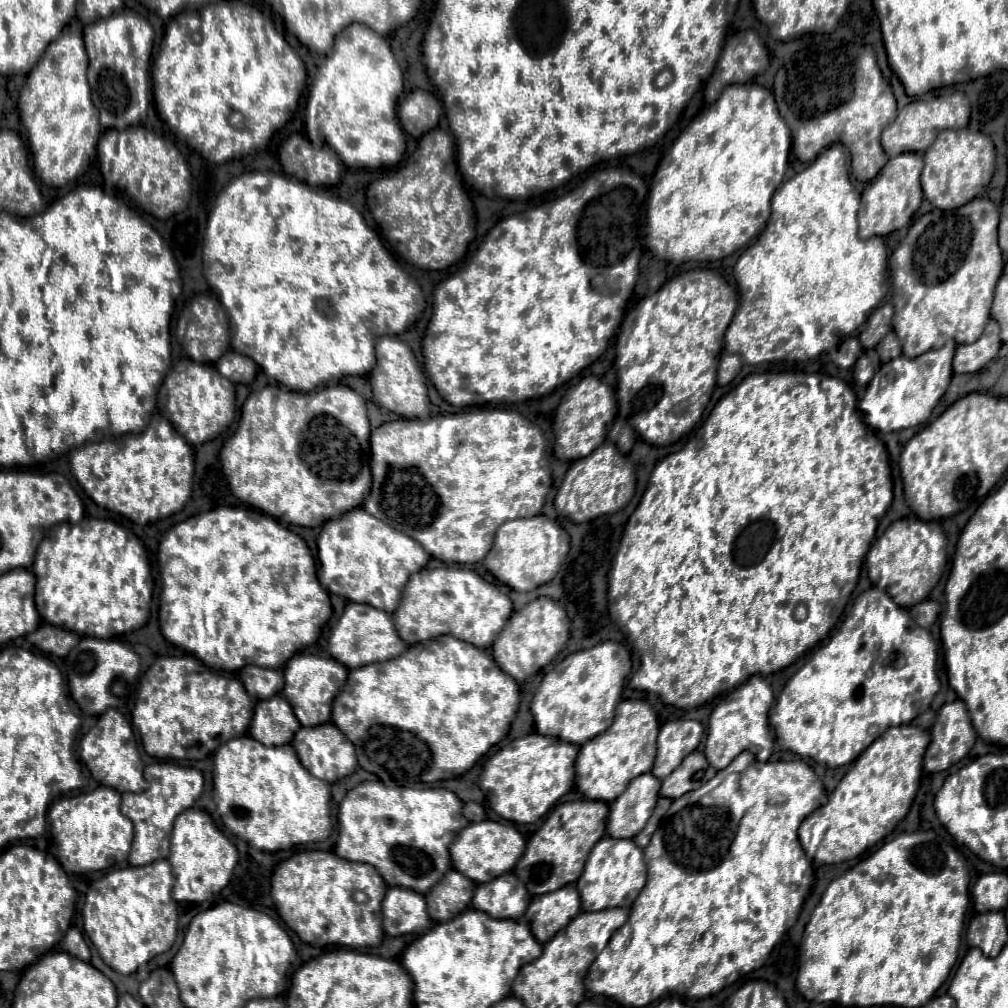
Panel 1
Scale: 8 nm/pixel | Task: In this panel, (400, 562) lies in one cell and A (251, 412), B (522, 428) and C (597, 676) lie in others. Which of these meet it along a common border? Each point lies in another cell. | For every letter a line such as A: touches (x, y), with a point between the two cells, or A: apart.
A: touches (339, 515)
B: touches (398, 531)
C: apart

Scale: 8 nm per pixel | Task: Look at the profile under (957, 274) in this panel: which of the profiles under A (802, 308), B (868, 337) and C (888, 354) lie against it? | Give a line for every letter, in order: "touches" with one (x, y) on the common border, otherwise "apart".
A: touches (888, 275)
B: touches (893, 314)
C: touches (898, 341)

